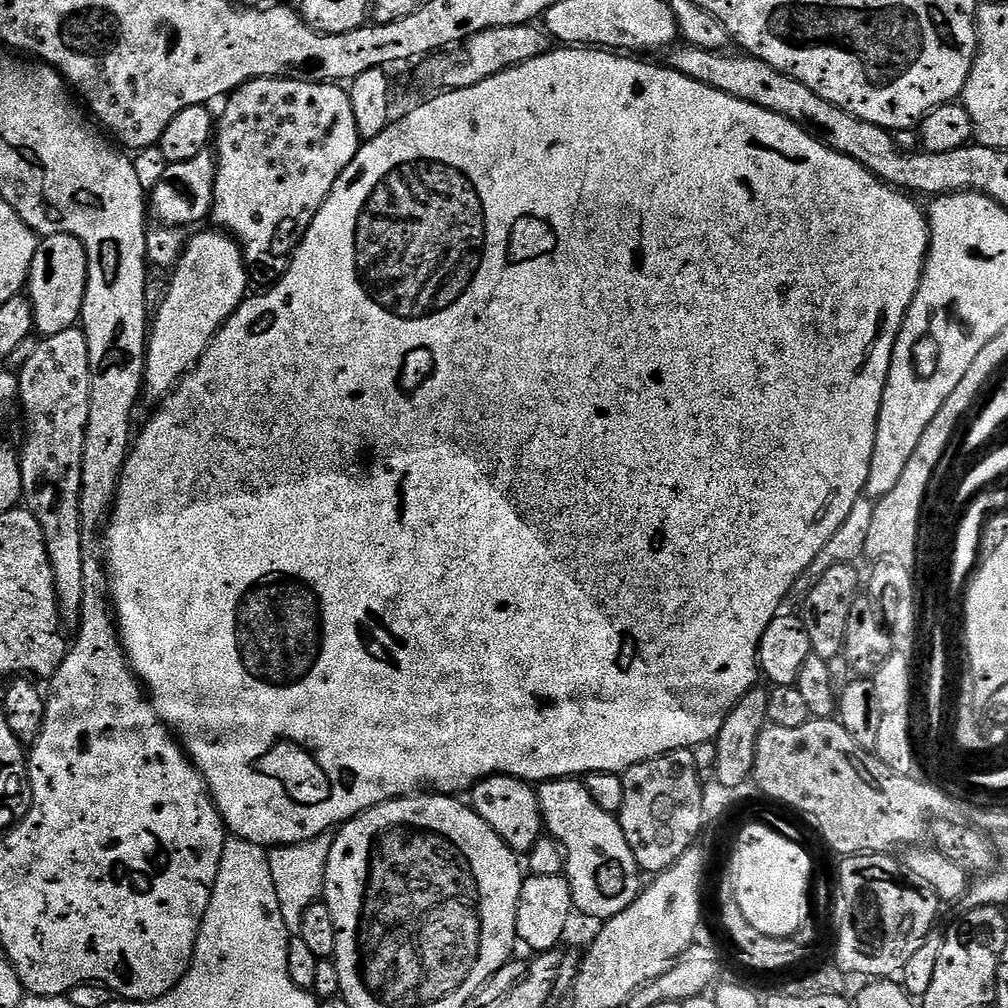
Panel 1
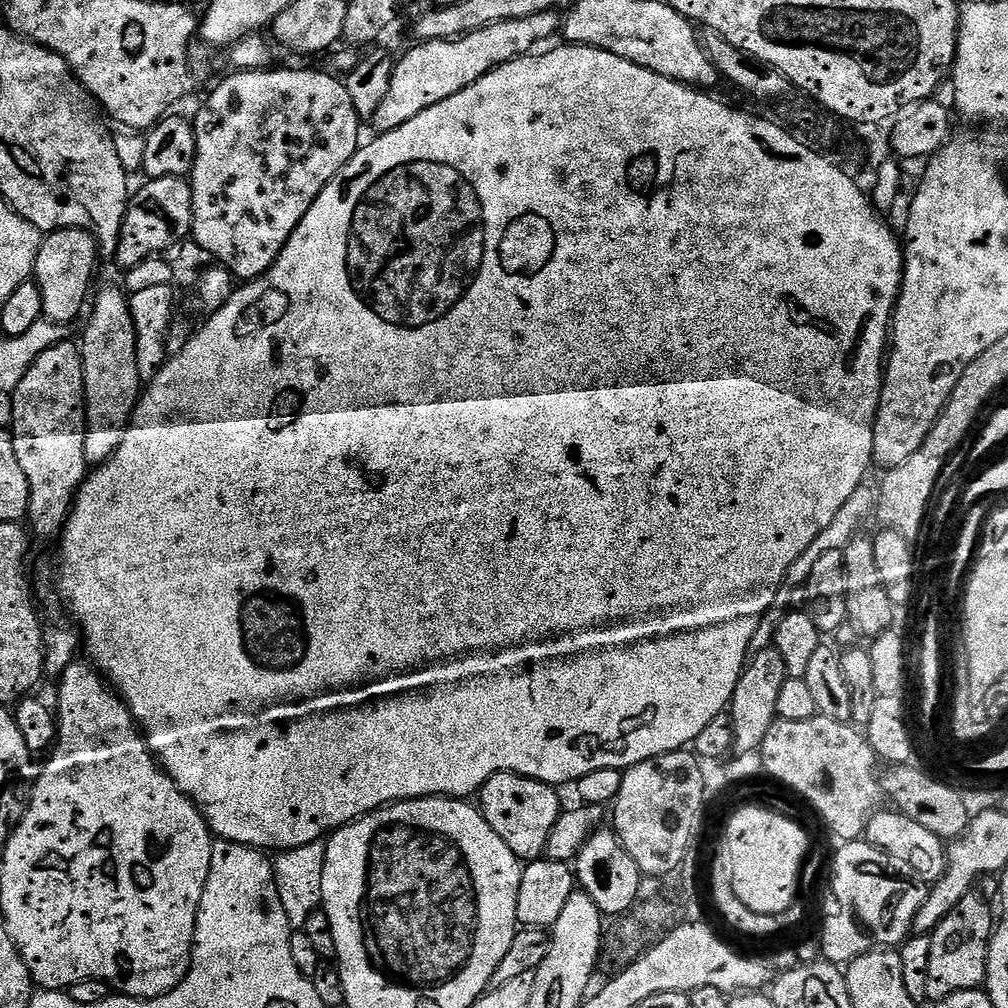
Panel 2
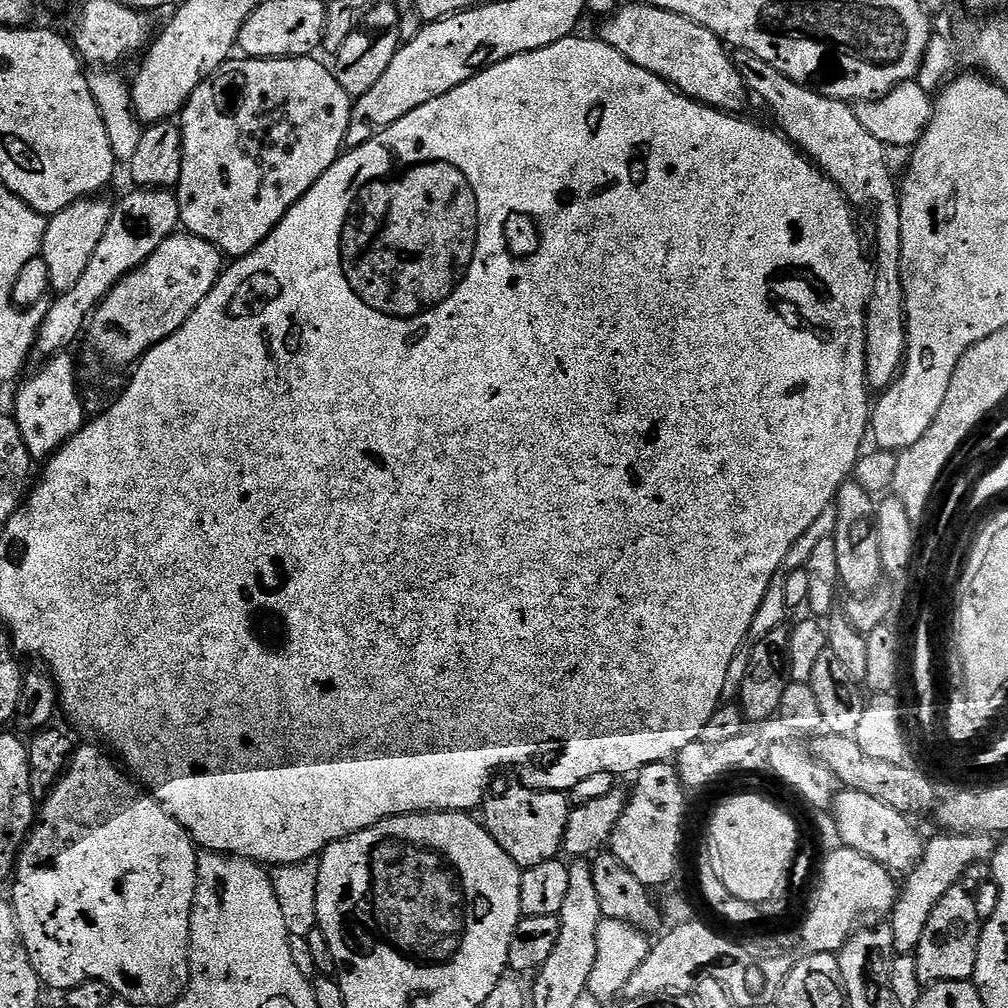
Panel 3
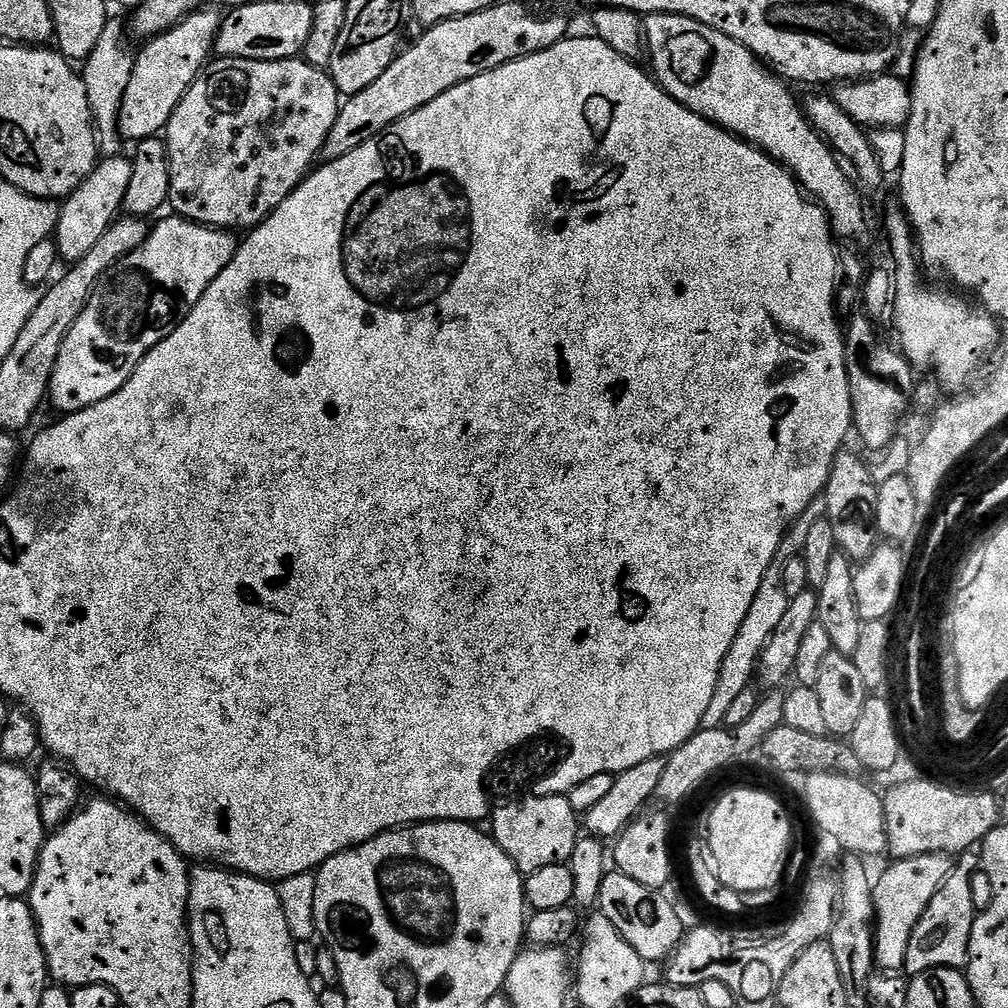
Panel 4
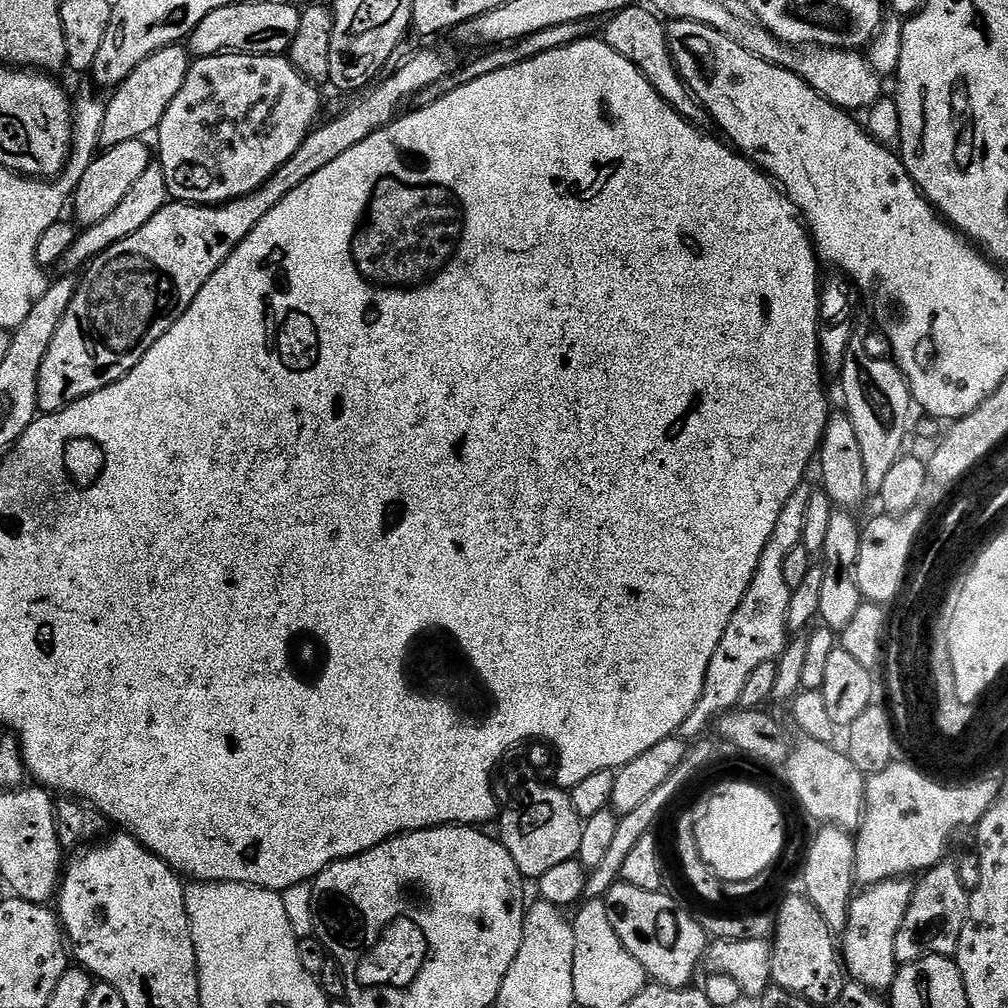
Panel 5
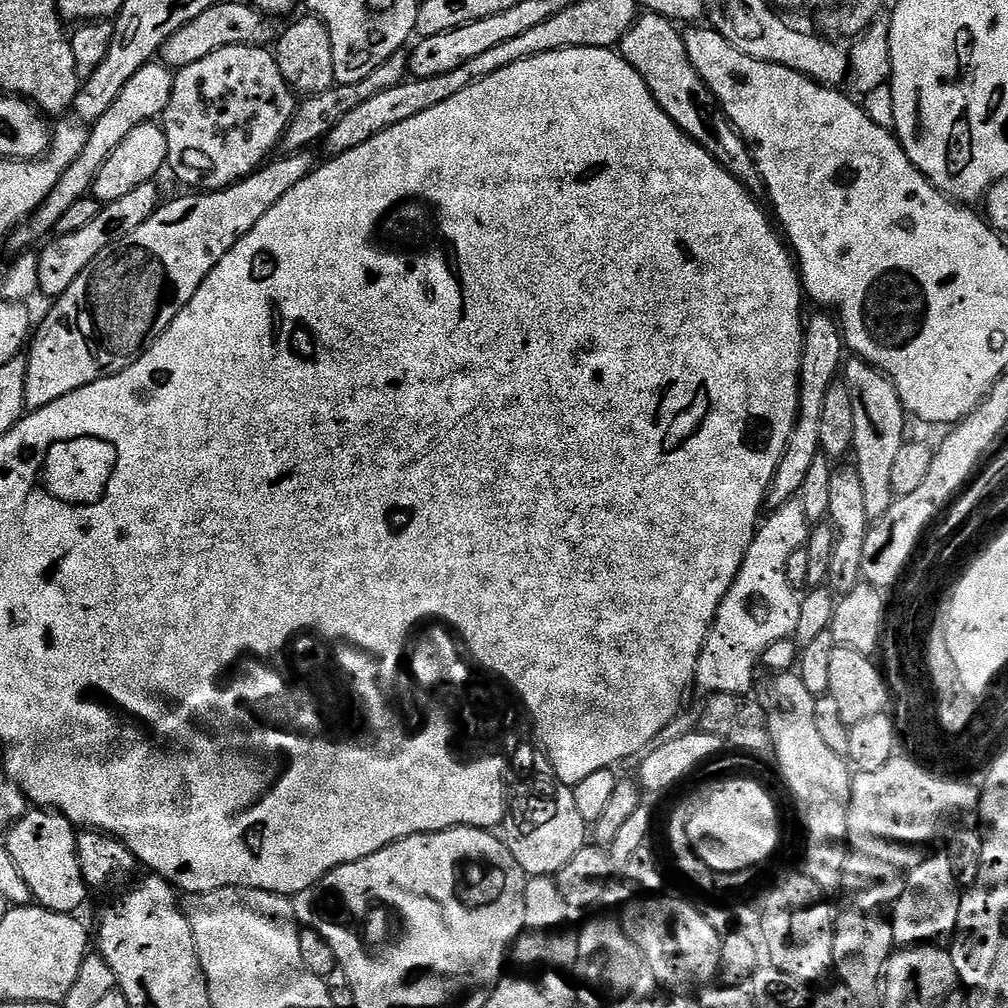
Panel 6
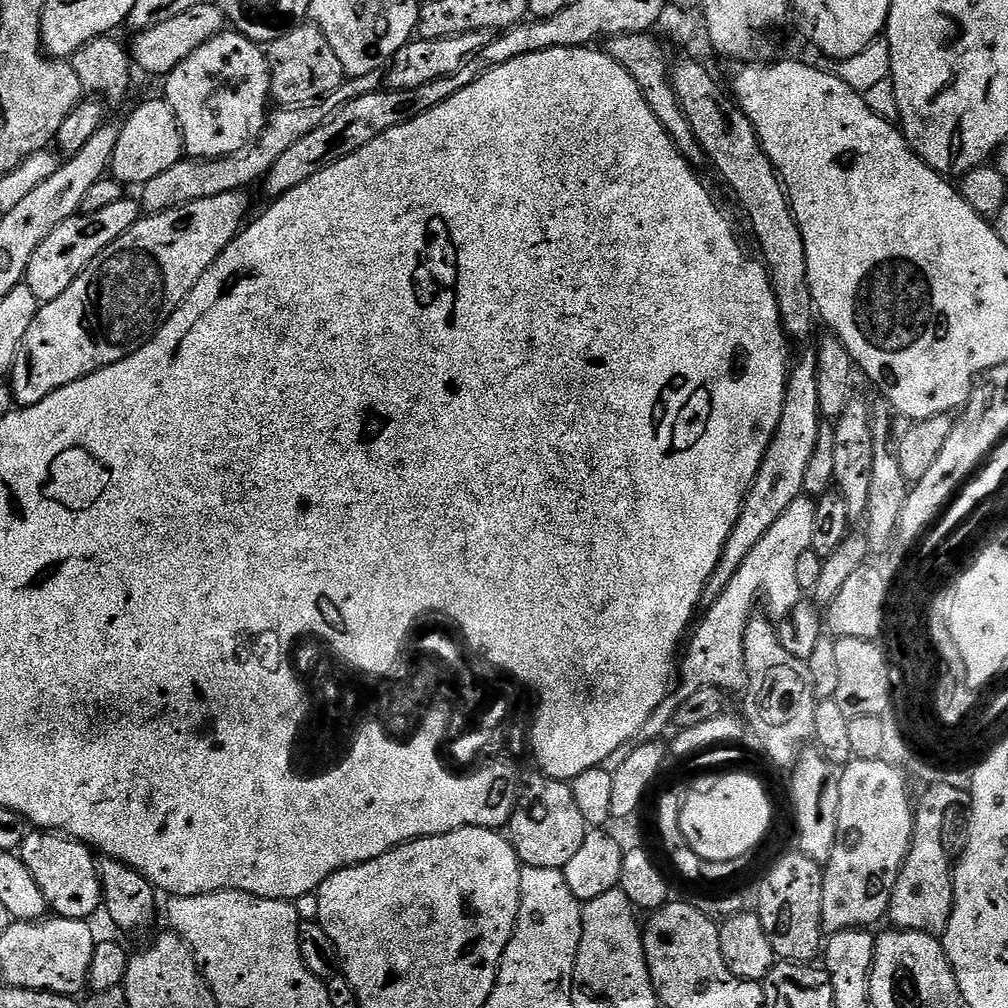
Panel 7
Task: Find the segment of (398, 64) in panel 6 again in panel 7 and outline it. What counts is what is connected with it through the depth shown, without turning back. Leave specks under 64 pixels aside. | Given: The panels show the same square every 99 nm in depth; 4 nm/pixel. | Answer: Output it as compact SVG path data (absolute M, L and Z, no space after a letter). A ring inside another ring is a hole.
M383 71L371 72L345 79L344 84L338 86L338 90L326 94L317 103L293 108L277 107L277 112L272 110L267 113L260 135L255 137L254 142L248 147L213 160L182 158L177 164L170 166L170 170L162 170L158 178L150 178L150 182L142 185L139 189L138 203L145 213L155 214L186 206L202 198L214 198L218 194L244 192L251 184L259 185L272 169L274 162L278 162L278 158L282 158L282 154L286 154L286 150L290 150L294 142L300 142L302 138L306 138L306 134L318 130L318 126L325 124L339 108L354 102L354 98L362 98L371 92L381 91L385 84L386 76Z

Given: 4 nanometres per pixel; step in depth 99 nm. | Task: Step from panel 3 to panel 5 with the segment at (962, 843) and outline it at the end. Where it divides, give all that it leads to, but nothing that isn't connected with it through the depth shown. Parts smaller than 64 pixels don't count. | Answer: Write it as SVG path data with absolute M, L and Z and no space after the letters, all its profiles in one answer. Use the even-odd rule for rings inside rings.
M897 878L865 887L864 893L861 891L852 897L852 905L848 908L848 929L842 933L842 963L855 983L871 988L873 992L883 993L891 989L896 977L898 965L894 942L902 918L906 918L913 889L911 879Z

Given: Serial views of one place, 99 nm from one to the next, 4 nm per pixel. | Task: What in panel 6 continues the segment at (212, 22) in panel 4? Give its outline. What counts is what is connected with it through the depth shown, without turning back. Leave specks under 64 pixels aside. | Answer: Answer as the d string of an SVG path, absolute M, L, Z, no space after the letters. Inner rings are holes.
M163 62L143 64L140 67L138 74L134 74L134 78L130 78L130 82L126 82L126 86L122 86L122 94L118 94L118 98L114 98L110 110L106 110L106 114L102 114L96 119L95 124L91 125L86 150L82 150L82 154L78 154L74 166L70 166L70 170L66 170L66 174L62 174L58 186L54 186L54 190L50 190L46 202L42 202L42 206L37 210L35 216L27 221L26 226L21 226L12 233L11 247L20 248L16 250L31 249L28 247L35 242L36 236L42 235L43 232L51 233L55 229L58 218L62 218L62 214L66 214L66 210L70 210L70 206L74 206L74 202L85 199L91 193L92 183L98 178L98 170L102 170L102 162L106 162L106 158L110 158L110 154L114 154L114 150L118 150L118 146L125 140L126 134L130 134L130 130L134 130L134 126L142 126L163 117L166 106L170 102L173 79L173 69Z

